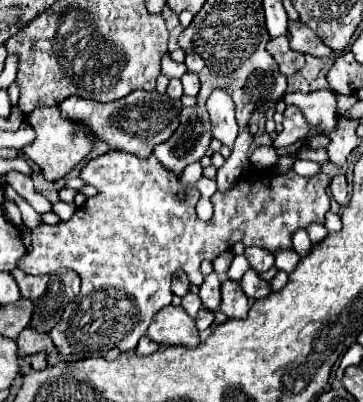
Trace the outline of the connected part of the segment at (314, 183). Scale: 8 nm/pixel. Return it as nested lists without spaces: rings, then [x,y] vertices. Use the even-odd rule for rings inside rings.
[[[104,153],[90,159],[80,169],[80,179],[88,185],[96,187],[98,193],[82,207],[76,209],[72,219],[60,221],[56,225],[38,225],[32,229],[32,251],[26,253],[18,267],[26,274],[52,274],[62,267],[70,267],[82,279],[80,295],[66,307],[62,319],[52,329],[52,341],[62,357],[84,355],[84,353],[100,353],[118,347],[120,351],[130,351],[138,345],[138,339],[146,333],[152,317],[166,305],[170,305],[170,277],[176,269],[182,269],[191,283],[200,286],[204,280],[200,265],[204,259],[214,261],[220,253],[228,251],[236,243],[244,243],[246,247],[258,245],[276,253],[278,249],[292,249],[292,235],[296,229],[308,227],[310,223],[324,223],[324,215],[330,211],[330,197],[326,187],[330,185],[328,175],[316,177],[300,177],[294,171],[276,173],[272,169],[256,171],[250,169],[240,177],[240,183],[228,191],[216,191],[212,195],[214,215],[210,221],[200,221],[196,215],[196,203],[200,193],[196,187],[180,187],[176,173],[164,169],[154,155],[140,159],[128,153]],[[244,181],[252,181],[248,191],[234,193]],[[184,193],[184,199],[178,195]]]

